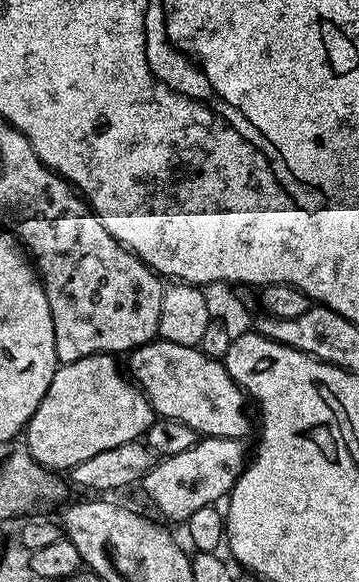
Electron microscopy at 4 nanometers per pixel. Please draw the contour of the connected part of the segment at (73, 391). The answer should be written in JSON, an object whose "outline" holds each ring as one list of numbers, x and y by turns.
{"outline":[[97,353,76,359,67,365,59,364,52,383,48,383,44,399,40,399,40,407,36,407,24,430,24,444,36,463,51,471,69,471,76,467,76,463,84,463,84,459,100,455,100,451,145,438,148,427,152,427,156,416,154,408,137,384,124,372,123,366,121,369,114,361,117,360,111,354]]}

